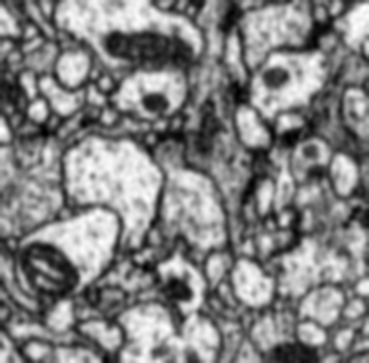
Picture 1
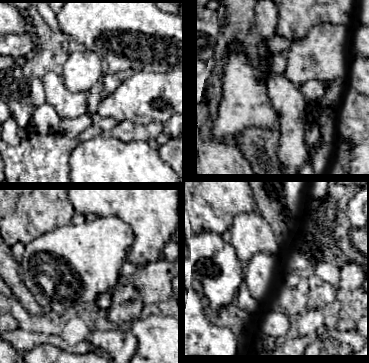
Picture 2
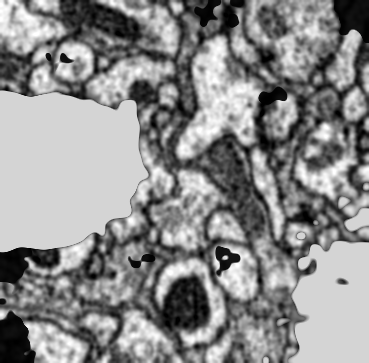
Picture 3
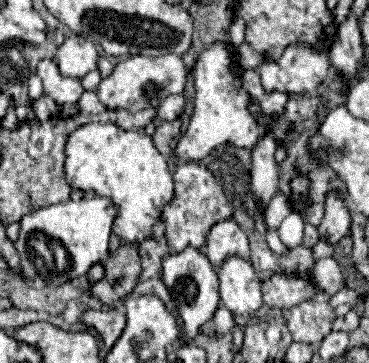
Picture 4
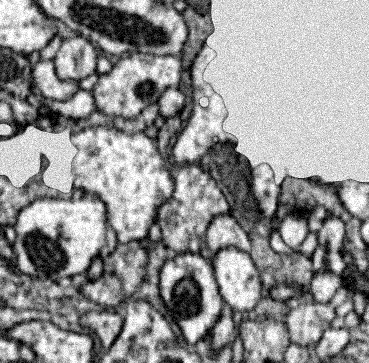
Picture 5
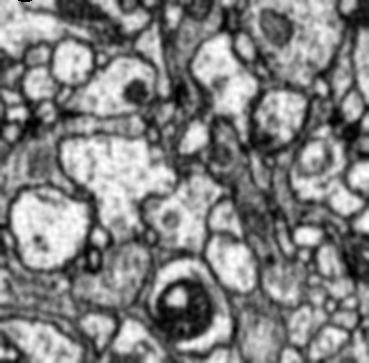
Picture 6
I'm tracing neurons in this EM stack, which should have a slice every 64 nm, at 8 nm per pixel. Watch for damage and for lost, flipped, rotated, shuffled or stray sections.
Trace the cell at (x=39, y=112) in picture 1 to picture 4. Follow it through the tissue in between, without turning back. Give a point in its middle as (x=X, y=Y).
(x=46, y=107)

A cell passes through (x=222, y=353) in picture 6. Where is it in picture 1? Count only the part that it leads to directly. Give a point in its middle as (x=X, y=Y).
(x=223, y=288)

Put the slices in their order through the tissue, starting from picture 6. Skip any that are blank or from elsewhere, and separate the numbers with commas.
6, 3, 5, 4, 2, 1

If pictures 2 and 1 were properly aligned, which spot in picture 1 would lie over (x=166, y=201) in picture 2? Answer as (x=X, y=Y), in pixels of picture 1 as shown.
(x=152, y=192)

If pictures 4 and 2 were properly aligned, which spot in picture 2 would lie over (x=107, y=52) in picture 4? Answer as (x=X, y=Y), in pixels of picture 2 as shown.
(x=110, y=67)

